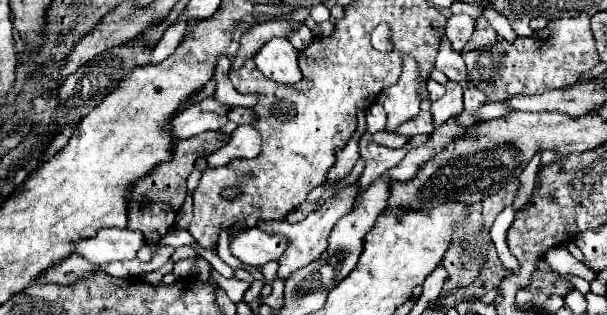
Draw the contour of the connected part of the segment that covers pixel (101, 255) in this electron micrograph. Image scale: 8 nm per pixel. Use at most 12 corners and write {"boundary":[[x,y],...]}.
{"boundary":[[100,229],[76,253],[102,265],[134,259],[148,245],[140,231]]}

